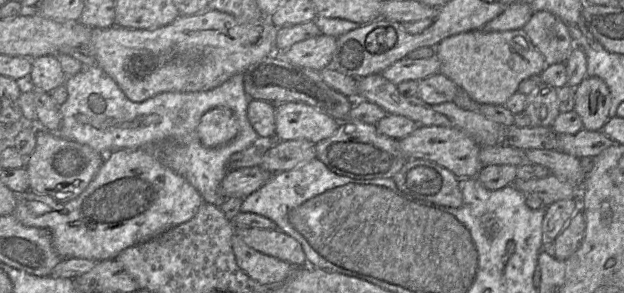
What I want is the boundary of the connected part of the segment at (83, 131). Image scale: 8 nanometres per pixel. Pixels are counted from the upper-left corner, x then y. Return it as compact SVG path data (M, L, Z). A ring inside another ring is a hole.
M85 65L78 74L66 78L65 86L68 92L67 100L59 106L61 126L58 135L66 139L87 145L101 154L107 154L121 149L137 149L150 147L168 139L174 141L174 146L161 153L164 165L184 177L202 196L204 202L213 205L220 204L224 199L221 193L221 183L228 173L228 161L231 155L240 152L251 145L268 150L278 141L275 135L258 137L247 118L247 106L250 98L243 88L242 73L236 74L216 88L197 92L164 92L159 93L142 102L132 102L117 83L97 65ZM216 107L229 109L237 120L238 131L236 136L219 146L208 148L202 145L197 135L197 127L205 112Z

